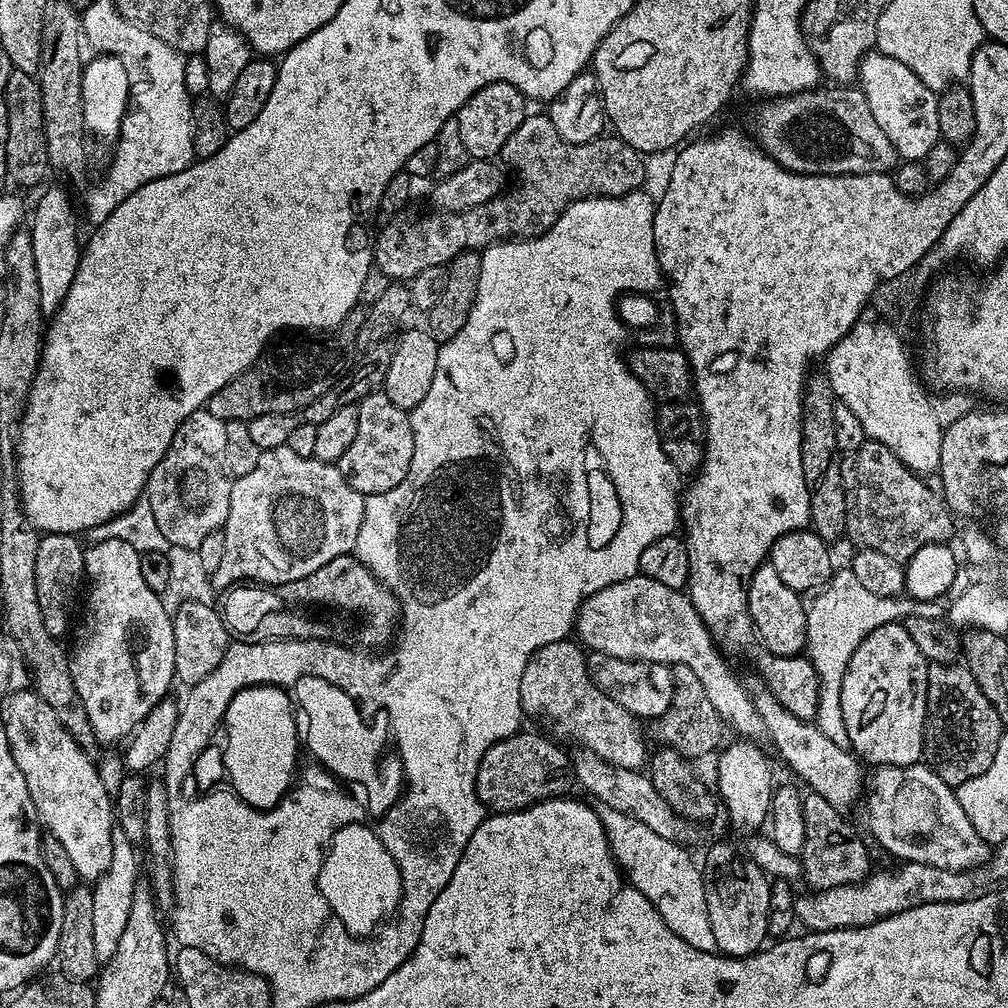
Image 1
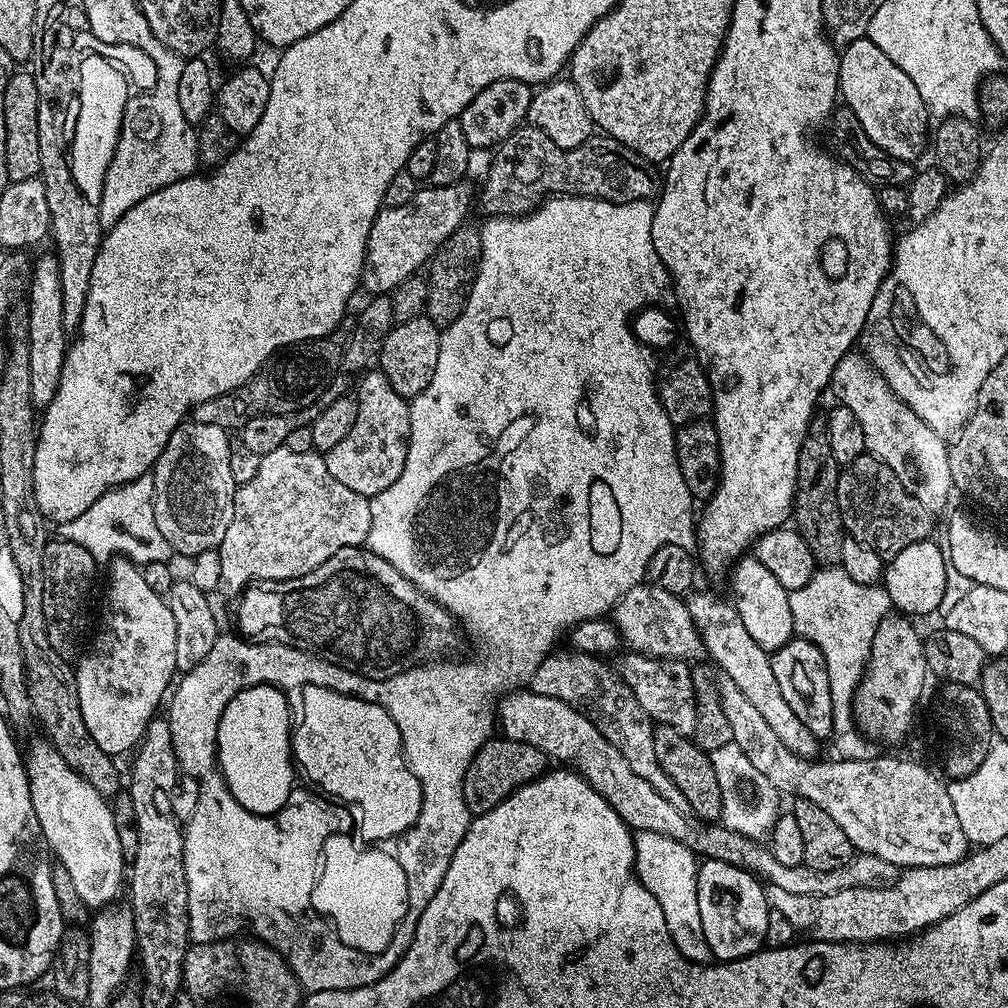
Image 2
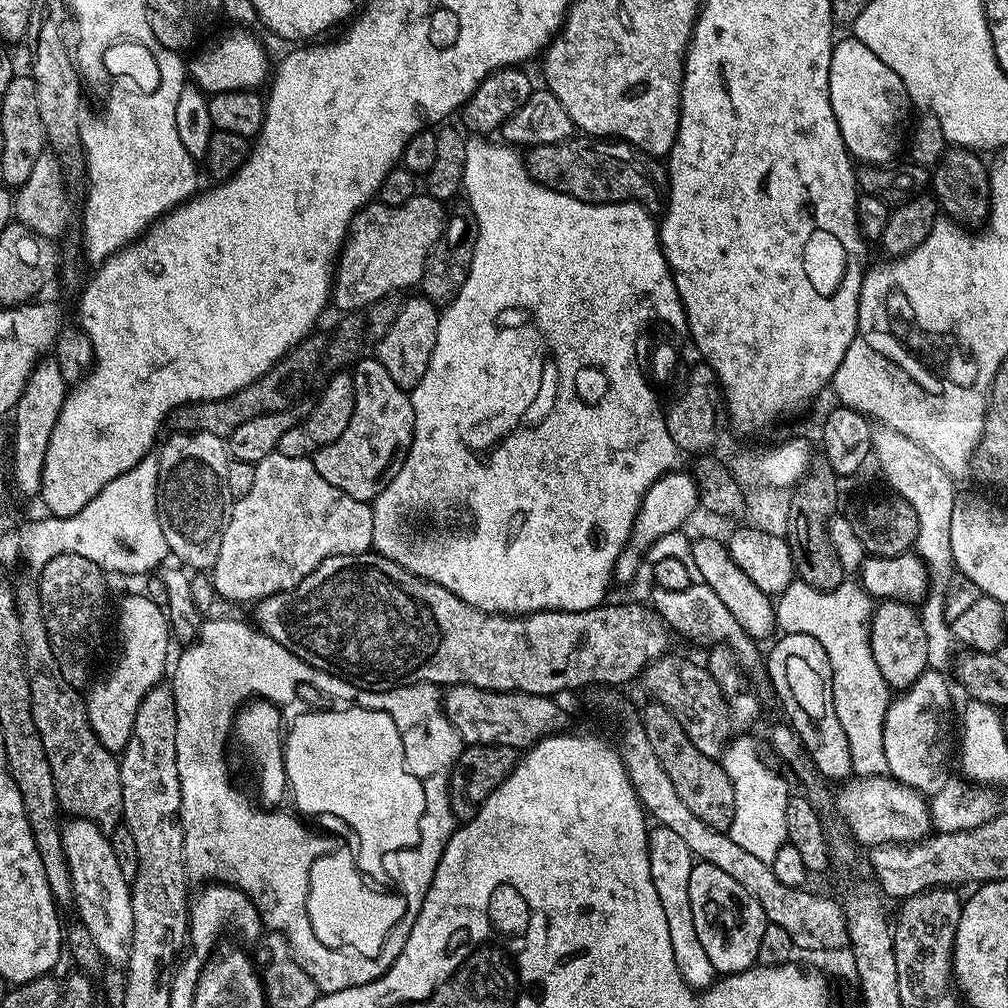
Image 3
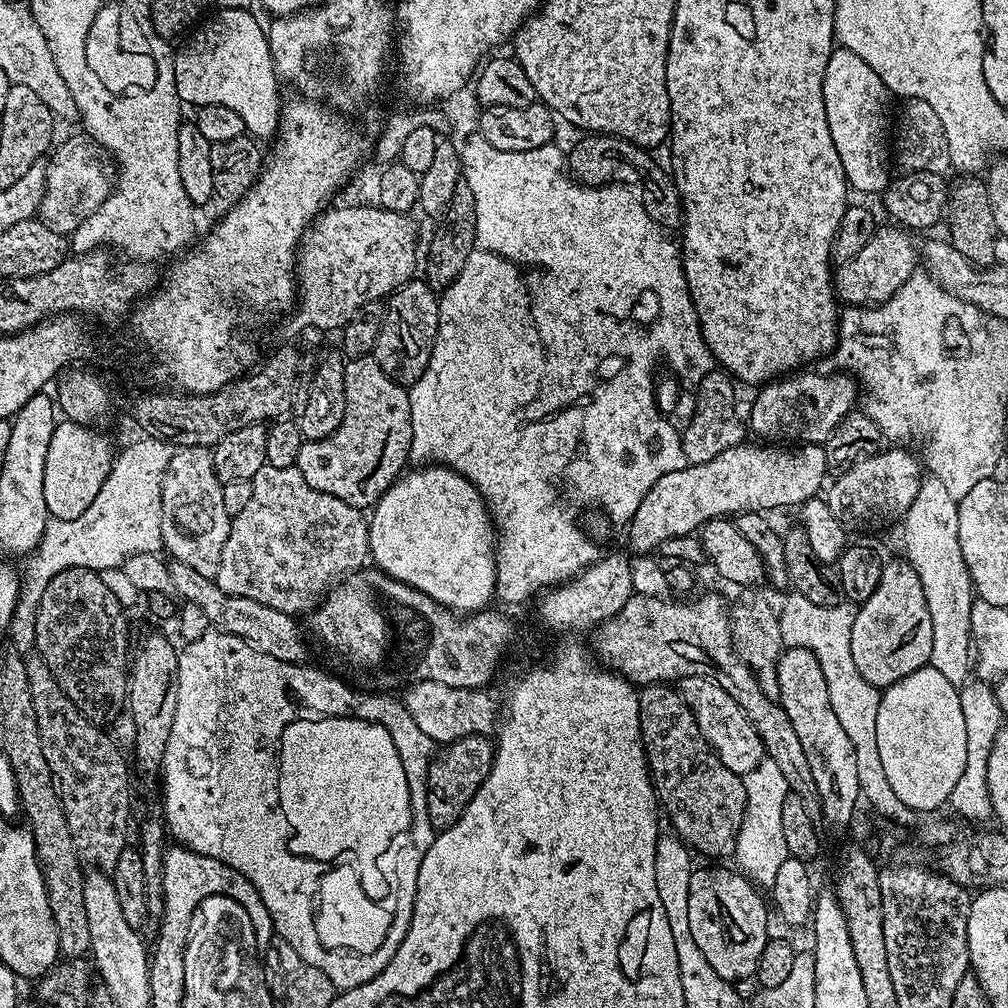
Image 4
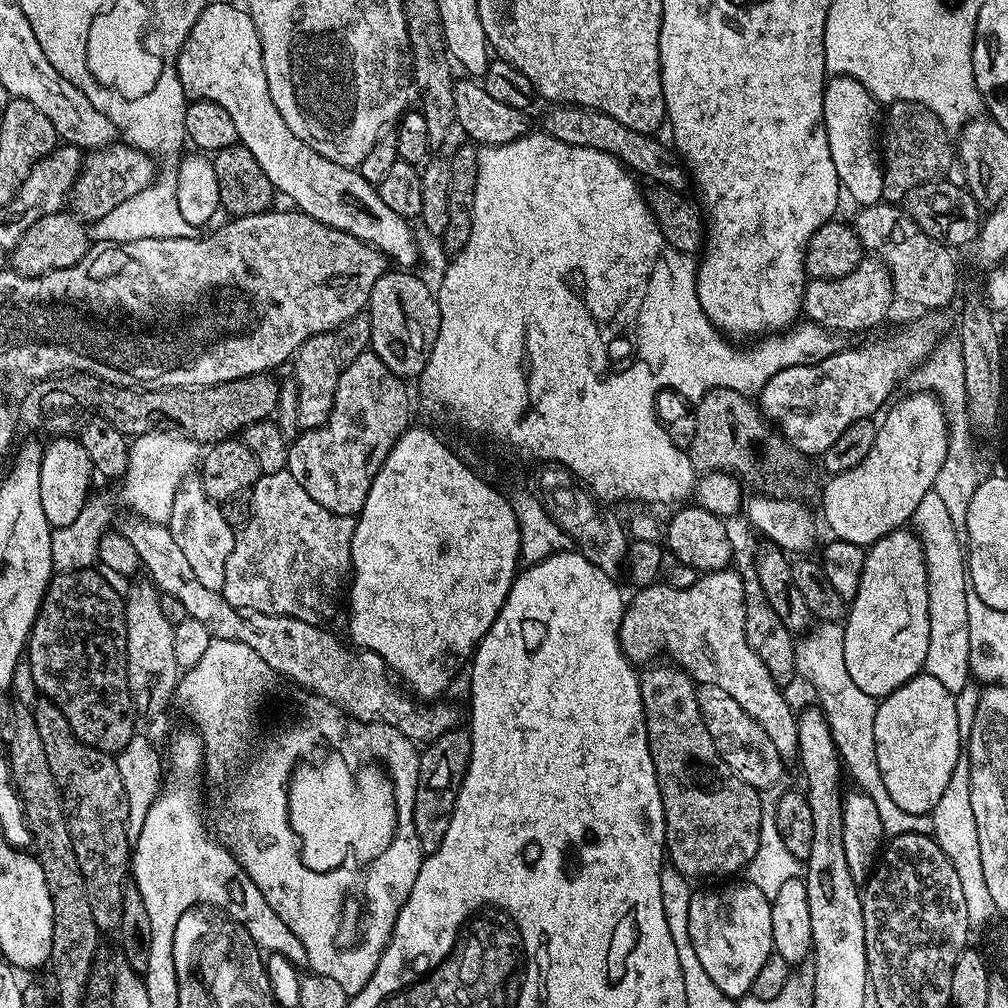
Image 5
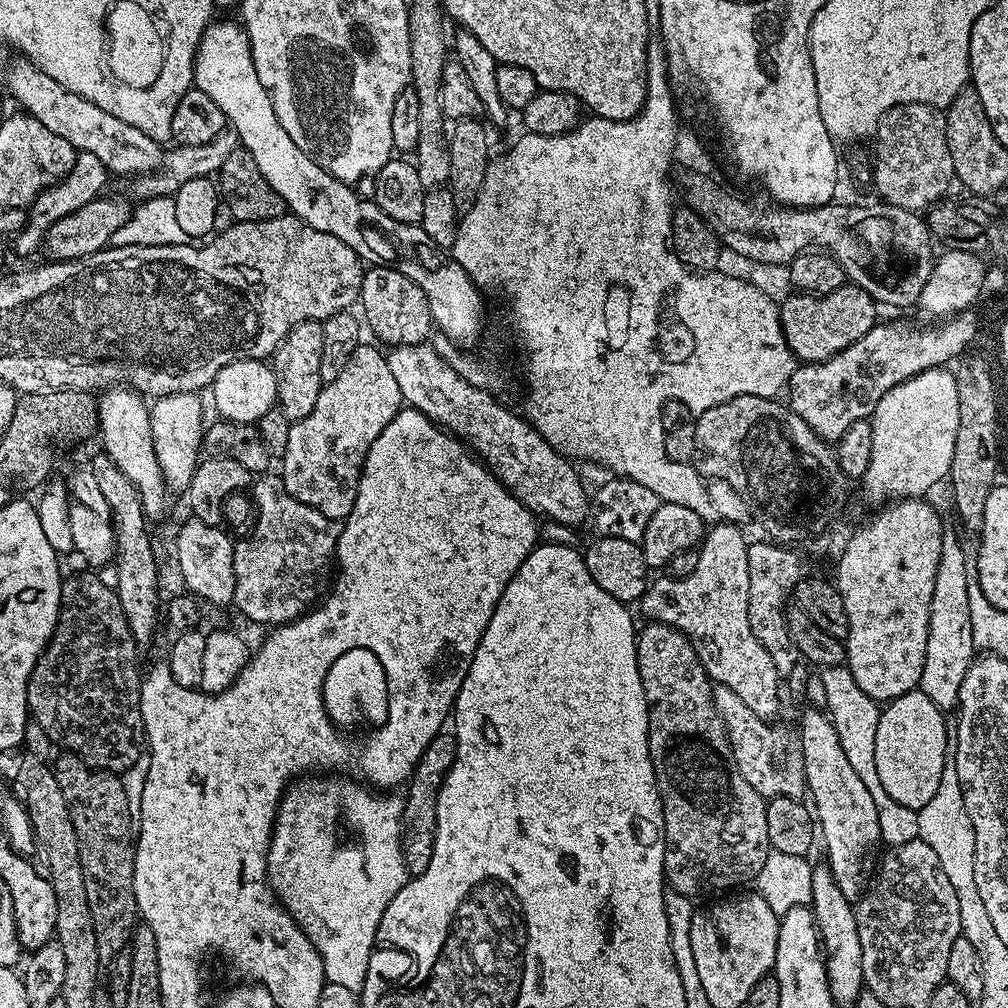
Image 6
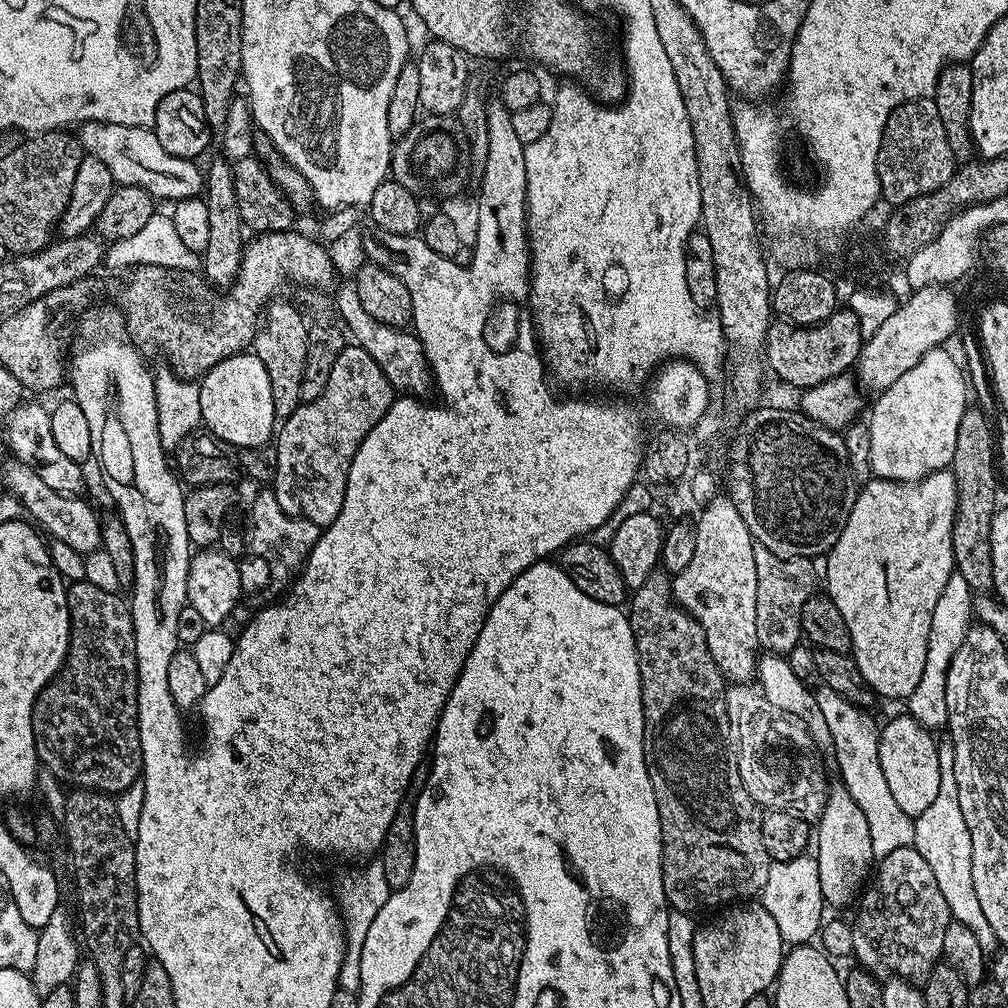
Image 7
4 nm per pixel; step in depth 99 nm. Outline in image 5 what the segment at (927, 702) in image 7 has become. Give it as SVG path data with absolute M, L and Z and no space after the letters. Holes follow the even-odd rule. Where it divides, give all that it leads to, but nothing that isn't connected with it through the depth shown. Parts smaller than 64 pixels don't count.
M935 490L926 494L922 502L918 502L918 510L914 510L910 521L920 545L924 547L924 561L928 575L928 609L930 610L930 646L926 650L924 672L938 678L953 693L960 692L970 683L970 617L966 615L966 590L970 586L968 565L966 563L965 545L958 542L958 534L954 534L954 522L938 498Z

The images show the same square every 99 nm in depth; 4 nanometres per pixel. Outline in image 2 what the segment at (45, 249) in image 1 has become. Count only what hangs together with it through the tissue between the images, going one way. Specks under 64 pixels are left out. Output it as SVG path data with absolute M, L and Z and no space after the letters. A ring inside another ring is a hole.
M55 255L35 257L34 271L26 288L28 301L28 345L30 346L30 398L37 409L47 408L58 390L62 378L64 353L70 343L69 333L62 326L62 306L60 305L60 275Z

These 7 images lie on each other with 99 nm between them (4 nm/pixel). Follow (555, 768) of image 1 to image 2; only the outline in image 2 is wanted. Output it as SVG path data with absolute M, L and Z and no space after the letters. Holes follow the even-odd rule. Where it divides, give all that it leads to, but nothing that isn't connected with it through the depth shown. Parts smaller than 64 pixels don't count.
M489 738L472 756L470 766L464 779L464 797L466 806L473 817L494 810L512 792L517 792L532 780L549 771L550 761L542 750L534 750L534 746L526 746L526 742L514 742L503 738Z

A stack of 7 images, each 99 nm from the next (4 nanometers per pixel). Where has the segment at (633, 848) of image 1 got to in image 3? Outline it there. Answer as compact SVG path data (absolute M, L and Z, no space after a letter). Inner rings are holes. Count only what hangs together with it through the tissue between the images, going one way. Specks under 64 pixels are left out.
M656 826L648 833L648 853L650 878L654 882L654 890L658 890L658 898L662 901L666 926L670 926L670 947L674 950L674 962L689 986L697 990L710 988L717 983L718 973L698 938L698 930L694 930L694 914L690 910L690 870L694 857L690 846L686 846L686 841L674 834L674 830Z

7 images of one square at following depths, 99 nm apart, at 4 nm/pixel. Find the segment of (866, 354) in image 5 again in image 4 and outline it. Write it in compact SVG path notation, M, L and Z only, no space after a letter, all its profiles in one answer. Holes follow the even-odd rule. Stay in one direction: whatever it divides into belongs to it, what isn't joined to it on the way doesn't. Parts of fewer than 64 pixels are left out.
M796 372L793 374L785 375L784 377L777 378L773 381L767 382L763 385L757 392L759 392L750 408L750 418L748 417L748 426L749 429L757 435L755 436L757 439L760 439L764 442L773 442L773 443L781 443L788 441L789 443L805 443L805 444L819 444L823 445L825 441L828 440L829 434L834 430L834 426L838 424L842 417L845 416L846 413L850 412L855 407L855 400L857 403L858 400L858 385L855 379L849 376L844 372L833 372L834 374L828 376L826 374L806 374L807 372Z

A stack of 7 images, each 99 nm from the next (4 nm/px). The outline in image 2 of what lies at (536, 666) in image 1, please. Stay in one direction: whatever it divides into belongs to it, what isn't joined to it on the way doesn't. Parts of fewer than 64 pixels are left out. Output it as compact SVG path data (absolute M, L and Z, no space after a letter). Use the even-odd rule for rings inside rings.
M556 650L545 656L538 670L534 670L531 691L558 698L574 706L574 710L578 710L586 718L590 718L590 722L598 726L602 738L606 738L606 742L610 742L610 746L614 746L622 754L622 758L626 758L626 763L634 769L634 774L646 778L646 782L650 782L650 786L654 786L654 790L658 790L658 794L662 794L662 798L671 802L675 809L688 812L689 806L686 798L682 798L682 790L678 790L678 786L670 782L666 770L658 766L652 733L654 722L646 714L646 710L638 706L638 698L634 698L632 691L613 669L611 672L604 665L607 663L603 659L575 650L560 651Z

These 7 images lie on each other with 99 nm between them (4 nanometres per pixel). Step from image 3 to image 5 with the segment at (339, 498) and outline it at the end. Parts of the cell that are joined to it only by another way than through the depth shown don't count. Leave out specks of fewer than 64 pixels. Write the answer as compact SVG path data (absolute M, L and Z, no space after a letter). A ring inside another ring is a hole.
M287 470L280 473L261 475L260 479L250 489L251 496L252 513L248 516L248 525L236 532L234 550L230 550L230 558L226 558L226 582L224 583L223 590L226 602L230 602L230 606L241 610L289 616L290 618L298 618L302 622L323 625L325 623L324 620L330 619L335 614L336 599L339 596L341 599L342 589L345 587L346 581L352 572L352 539L354 538L354 530L356 529L355 519L350 516L343 516L342 514L334 514L330 510L326 510L326 506L318 506L318 502L314 502L314 498L310 498L310 494L306 494L306 490L302 490L302 486L298 486L298 482L294 482L294 478Z

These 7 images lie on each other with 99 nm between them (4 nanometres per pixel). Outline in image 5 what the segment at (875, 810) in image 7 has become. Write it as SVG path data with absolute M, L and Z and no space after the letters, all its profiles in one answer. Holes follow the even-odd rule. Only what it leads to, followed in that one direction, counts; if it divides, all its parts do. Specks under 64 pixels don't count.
M817 623L796 640L796 674L801 681L808 680L809 686L816 691L816 696L820 699L818 707L830 726L843 767L847 775L848 772L852 775L852 780L856 783L853 785L864 792L870 802L874 802L874 806L878 806L878 818L882 818L885 837L931 833L931 815L906 814L906 810L901 810L886 790L878 758L875 757L874 720L878 700L875 696L865 694L855 684L854 678L850 678L850 670L846 670L844 630L839 623Z

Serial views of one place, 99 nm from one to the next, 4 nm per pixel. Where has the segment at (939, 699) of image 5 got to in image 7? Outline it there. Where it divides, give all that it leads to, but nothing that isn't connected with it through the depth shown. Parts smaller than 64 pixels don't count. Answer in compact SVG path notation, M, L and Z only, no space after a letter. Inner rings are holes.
M901 714L892 719L888 724L881 727L879 738L879 761L882 767L882 774L886 777L886 784L890 789L890 794L894 797L894 802L898 802L906 815L913 818L920 816L922 810L927 810L930 802L934 802L934 797L940 787L940 766L938 766L937 741L929 729L924 728L912 716Z

